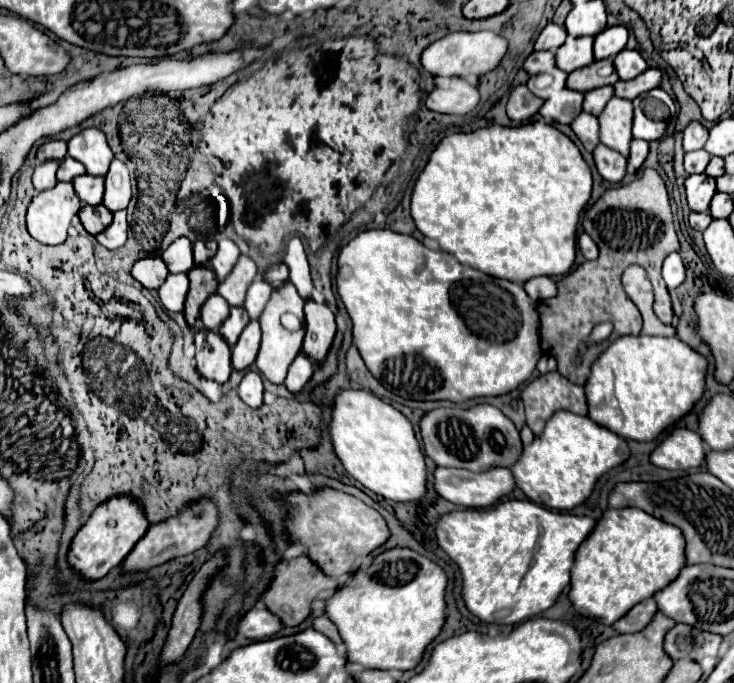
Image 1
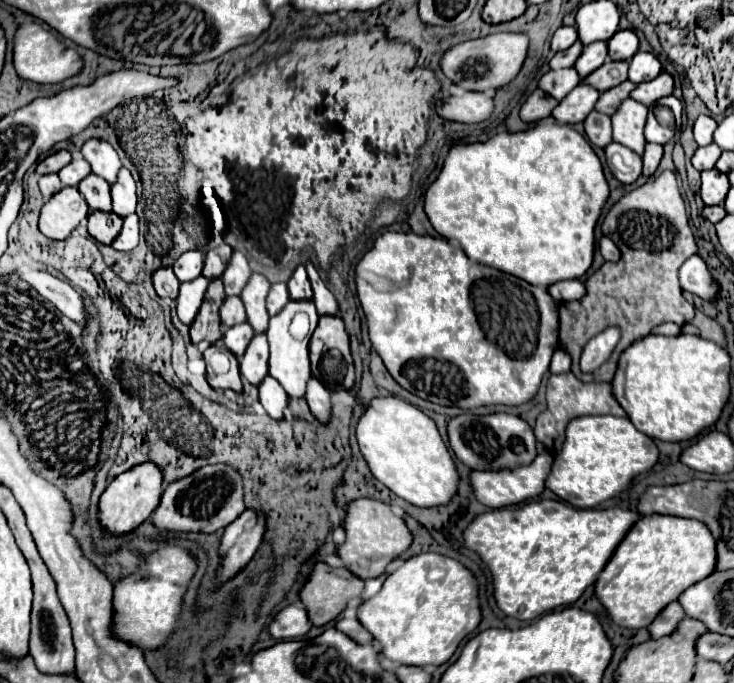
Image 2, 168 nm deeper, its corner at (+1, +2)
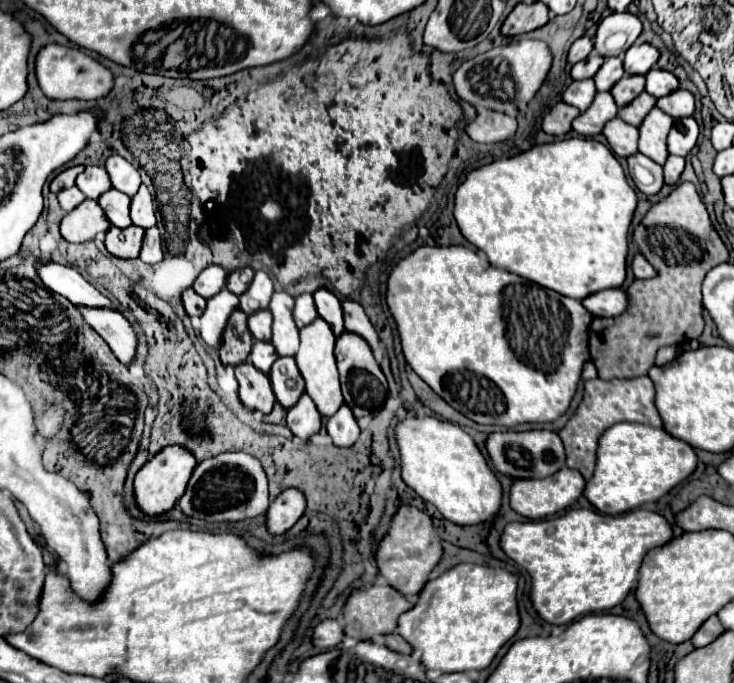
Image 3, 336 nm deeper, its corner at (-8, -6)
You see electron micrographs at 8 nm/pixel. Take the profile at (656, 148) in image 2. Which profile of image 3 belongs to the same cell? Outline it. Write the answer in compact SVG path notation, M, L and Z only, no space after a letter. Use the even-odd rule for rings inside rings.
M670 156L664 164L664 180L666 184L674 186L680 178L680 174L684 172L684 158L678 158L678 156Z

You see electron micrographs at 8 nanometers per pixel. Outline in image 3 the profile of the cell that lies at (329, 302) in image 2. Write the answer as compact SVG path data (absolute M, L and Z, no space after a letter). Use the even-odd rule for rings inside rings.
M352 300L342 302L342 306L346 310L346 330L354 332L354 334L360 334L372 348L378 348L380 346L380 336L378 336L374 324L370 322L370 318L366 316L364 308L358 302L352 302Z

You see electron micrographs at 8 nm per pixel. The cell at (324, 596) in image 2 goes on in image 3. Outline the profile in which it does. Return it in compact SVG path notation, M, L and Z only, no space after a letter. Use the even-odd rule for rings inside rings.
M376 584L370 590L358 590L348 598L348 604L344 608L346 636L356 640L372 640L378 634L390 634L398 628L398 616L408 612L412 606L412 602L408 602L398 590L394 590L388 584Z

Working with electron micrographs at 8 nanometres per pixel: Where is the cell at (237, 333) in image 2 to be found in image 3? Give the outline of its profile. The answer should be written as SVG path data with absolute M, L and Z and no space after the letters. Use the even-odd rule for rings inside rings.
M254 342L254 350L250 352L248 360L258 370L262 370L264 374L268 374L270 368L272 368L272 364L276 362L276 358L278 358L278 354L276 354L276 350L274 350L274 346L270 342Z

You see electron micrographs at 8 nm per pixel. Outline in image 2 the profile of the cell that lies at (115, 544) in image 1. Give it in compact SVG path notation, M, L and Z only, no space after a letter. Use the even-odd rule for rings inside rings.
M141 464L135 466L133 470L119 474L109 486L107 490L101 494L99 498L99 508L97 508L97 520L101 524L101 528L109 534L109 536L123 536L133 532L139 524L143 524L153 510L159 504L159 498L163 494L161 488L161 472L157 470L157 466L153 464Z

